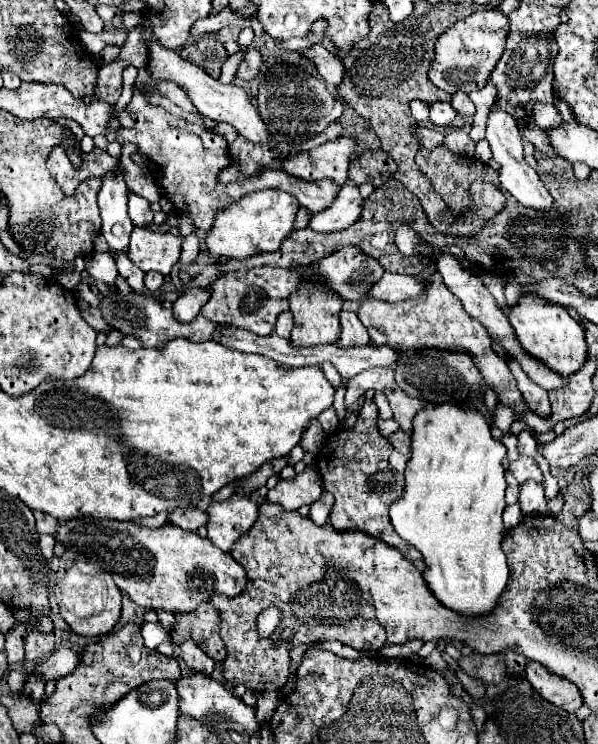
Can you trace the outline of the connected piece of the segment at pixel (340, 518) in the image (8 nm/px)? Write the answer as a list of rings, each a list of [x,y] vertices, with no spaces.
[[[366,400],[362,412],[356,418],[356,424],[352,428],[330,434],[316,456],[324,490],[332,492],[336,498],[330,512],[330,524],[338,530],[362,530],[368,536],[374,536],[398,548],[406,560],[422,560],[416,548],[396,536],[388,520],[388,506],[392,504],[392,500],[402,496],[404,474],[396,472],[388,464],[392,444],[378,432],[376,420],[378,408],[372,400]]]

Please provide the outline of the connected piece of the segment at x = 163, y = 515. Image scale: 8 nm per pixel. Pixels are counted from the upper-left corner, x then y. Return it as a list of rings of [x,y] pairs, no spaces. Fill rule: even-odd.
[[[161,512],[154,517],[139,518],[139,524],[149,527],[157,528],[167,522],[168,512]]]

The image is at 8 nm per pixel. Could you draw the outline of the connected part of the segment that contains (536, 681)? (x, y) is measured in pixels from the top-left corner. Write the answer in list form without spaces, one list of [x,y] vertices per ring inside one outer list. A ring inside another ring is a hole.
[[[538,662],[526,664],[524,678],[532,684],[532,688],[536,692],[540,692],[540,696],[546,702],[550,702],[566,712],[576,712],[582,706],[582,694],[576,688],[576,684],[564,680],[562,676],[556,676],[554,672],[550,672],[548,668],[544,668]]]

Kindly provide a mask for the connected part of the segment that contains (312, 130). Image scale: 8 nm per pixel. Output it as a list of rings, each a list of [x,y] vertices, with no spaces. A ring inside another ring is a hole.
[[[294,54],[294,62],[278,62],[266,70],[260,86],[258,86],[258,112],[268,126],[270,136],[276,142],[290,142],[298,144],[320,134],[326,126],[336,122],[344,106],[338,96],[324,84],[318,76],[316,66],[302,54]]]

